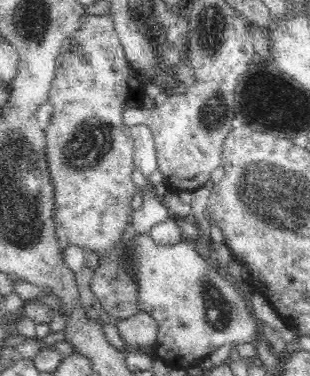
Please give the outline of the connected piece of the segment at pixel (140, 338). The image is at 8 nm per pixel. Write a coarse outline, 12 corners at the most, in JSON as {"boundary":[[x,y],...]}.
{"boundary":[[149,313],[114,321],[125,345],[152,346],[159,334]]}

